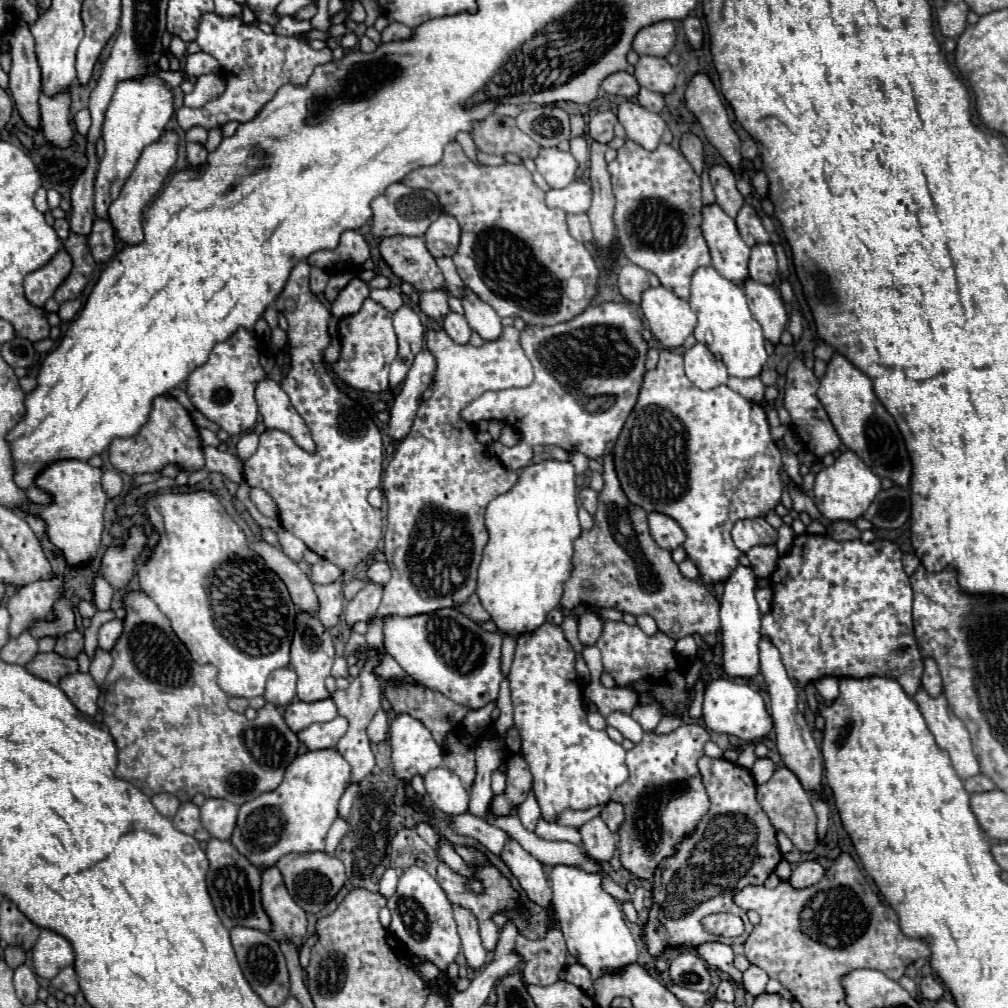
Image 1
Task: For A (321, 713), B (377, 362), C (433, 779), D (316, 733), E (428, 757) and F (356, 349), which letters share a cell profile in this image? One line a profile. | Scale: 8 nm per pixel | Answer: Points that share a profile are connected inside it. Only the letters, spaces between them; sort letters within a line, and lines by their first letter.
A
B F
C
D
E

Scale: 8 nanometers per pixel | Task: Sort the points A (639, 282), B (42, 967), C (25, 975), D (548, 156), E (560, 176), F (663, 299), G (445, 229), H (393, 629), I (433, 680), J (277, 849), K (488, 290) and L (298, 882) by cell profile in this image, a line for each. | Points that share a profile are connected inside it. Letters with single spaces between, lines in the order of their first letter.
A
B
C
D E
F
G
H I
J
K
L

